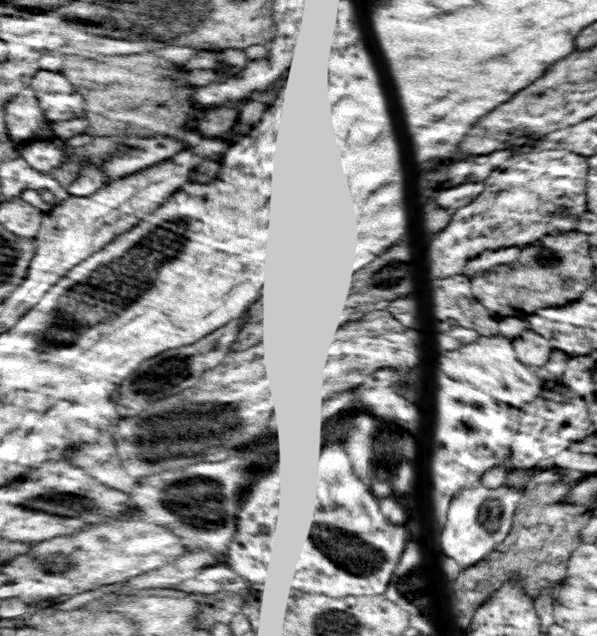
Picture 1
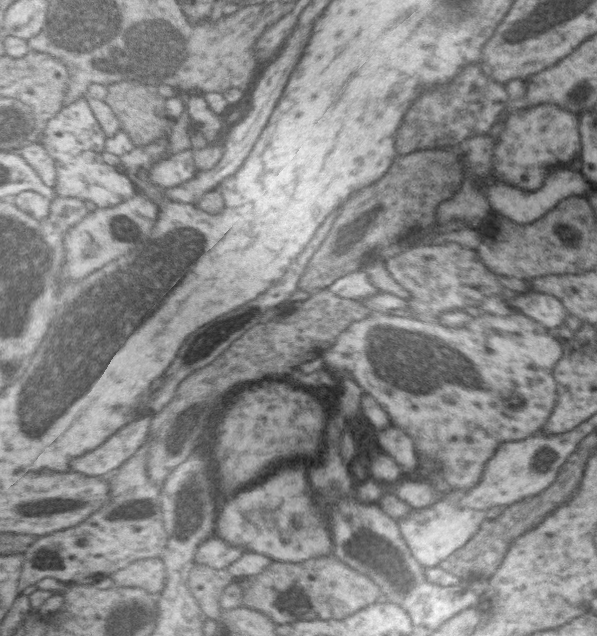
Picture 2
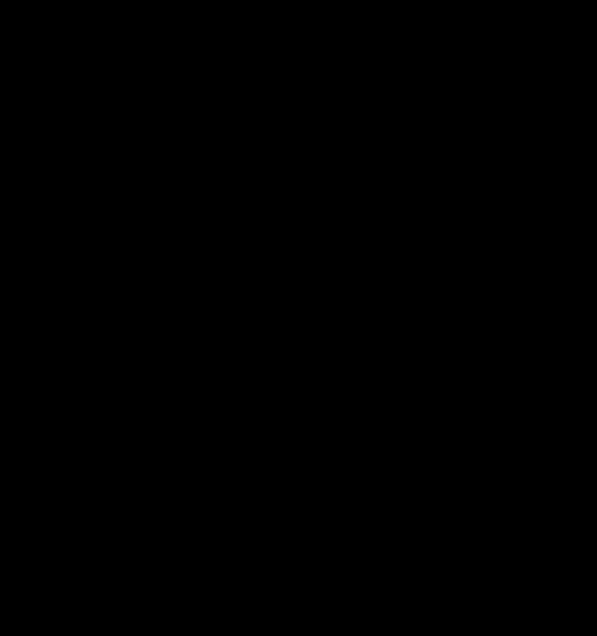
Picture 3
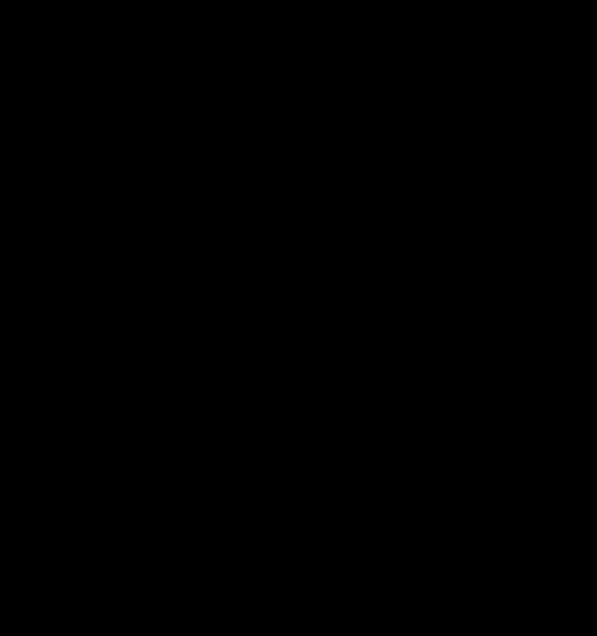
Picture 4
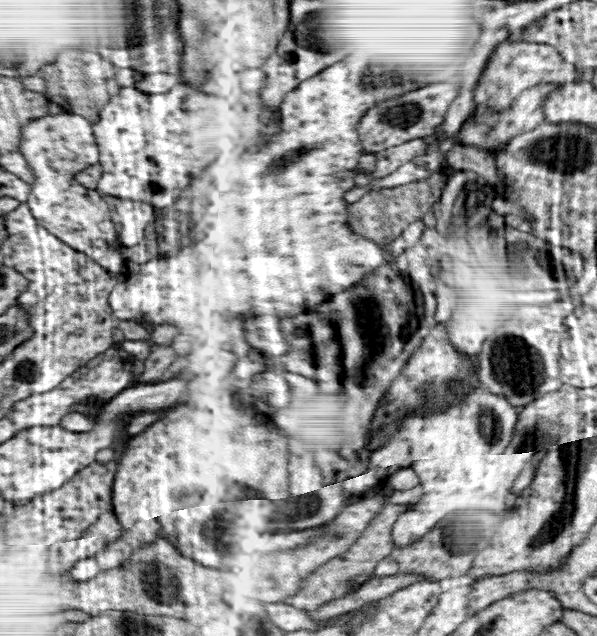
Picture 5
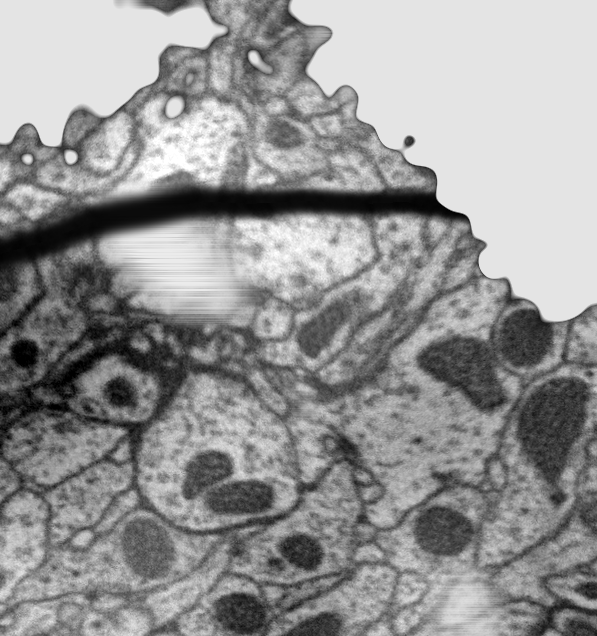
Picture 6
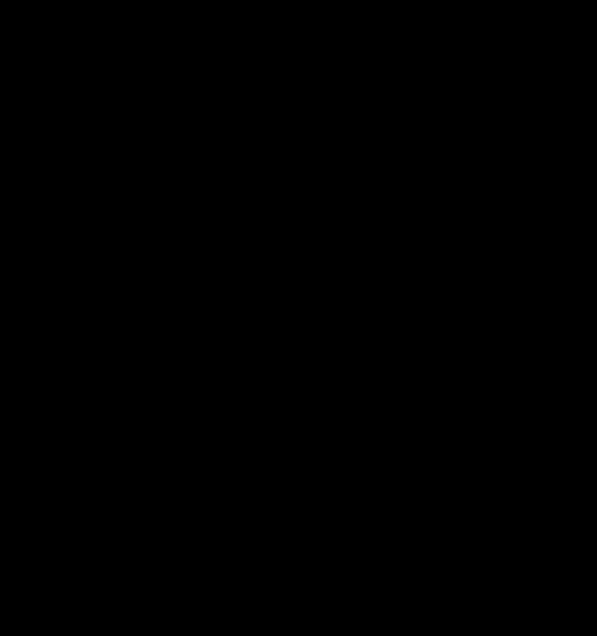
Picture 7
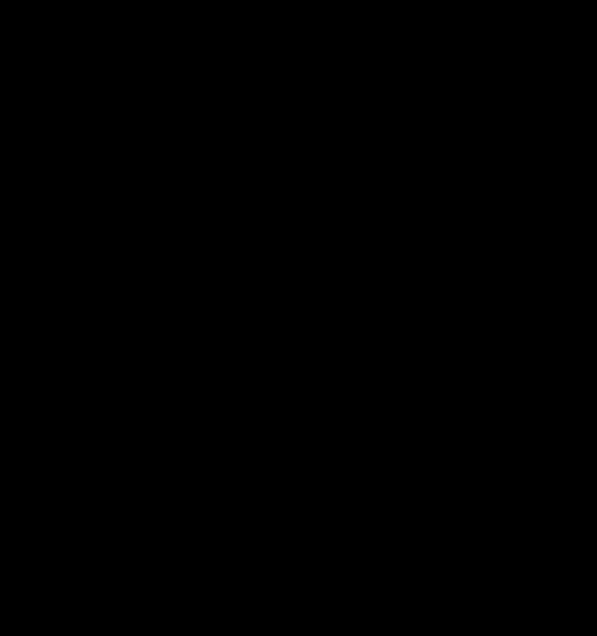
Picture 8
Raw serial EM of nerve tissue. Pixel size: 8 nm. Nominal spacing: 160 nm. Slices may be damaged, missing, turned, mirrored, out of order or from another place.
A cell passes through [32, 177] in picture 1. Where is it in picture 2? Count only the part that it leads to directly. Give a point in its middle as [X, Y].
[34, 154]

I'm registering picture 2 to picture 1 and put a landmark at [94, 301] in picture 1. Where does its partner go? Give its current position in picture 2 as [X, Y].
[97, 324]

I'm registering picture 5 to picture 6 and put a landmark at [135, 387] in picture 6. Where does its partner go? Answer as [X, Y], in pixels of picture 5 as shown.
[118, 412]

